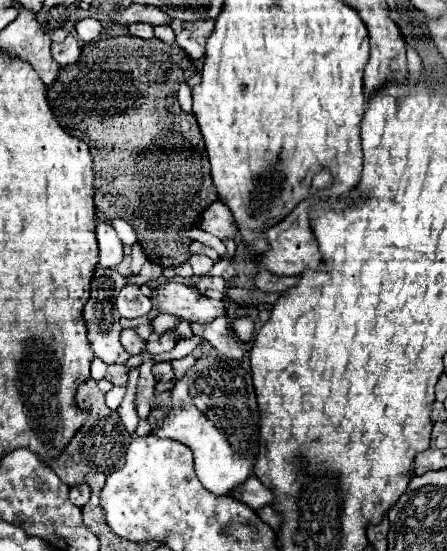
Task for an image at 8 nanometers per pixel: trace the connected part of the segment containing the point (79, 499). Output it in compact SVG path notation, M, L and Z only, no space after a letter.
M86 482L70 488L70 502L76 504L78 508L82 508L88 502L88 498L90 498L90 486Z

